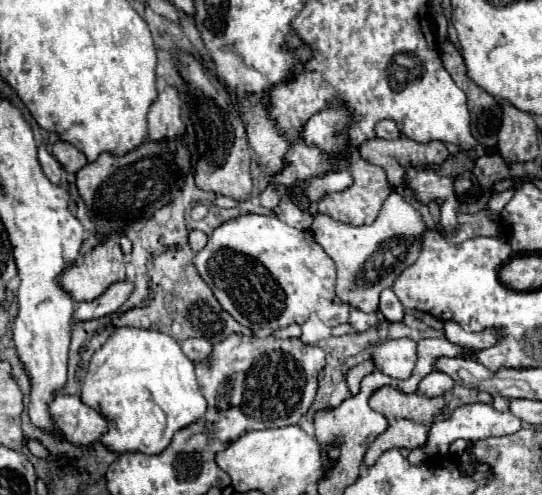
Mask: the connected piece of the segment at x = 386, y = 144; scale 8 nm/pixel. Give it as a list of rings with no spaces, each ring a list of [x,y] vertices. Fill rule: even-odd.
[[[404,135],[398,139],[370,139],[360,145],[360,155],[372,165],[386,171],[390,185],[402,185],[406,167],[410,165],[440,165],[448,157],[448,149],[440,141],[416,143]]]

